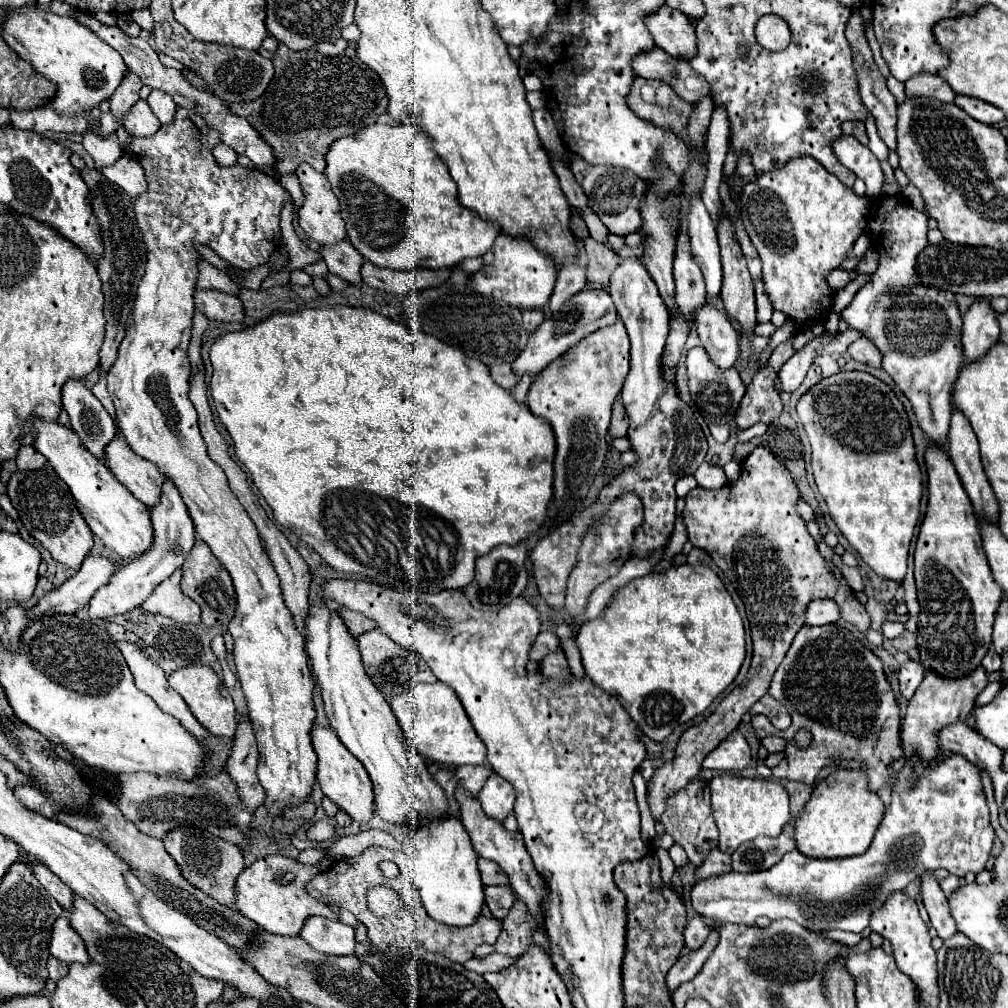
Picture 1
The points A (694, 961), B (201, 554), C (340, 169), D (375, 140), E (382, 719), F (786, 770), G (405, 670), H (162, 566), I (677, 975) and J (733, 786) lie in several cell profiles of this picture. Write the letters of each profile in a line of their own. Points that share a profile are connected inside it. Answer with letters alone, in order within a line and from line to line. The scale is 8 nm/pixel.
A I
B
C D
E
F
G
H
J

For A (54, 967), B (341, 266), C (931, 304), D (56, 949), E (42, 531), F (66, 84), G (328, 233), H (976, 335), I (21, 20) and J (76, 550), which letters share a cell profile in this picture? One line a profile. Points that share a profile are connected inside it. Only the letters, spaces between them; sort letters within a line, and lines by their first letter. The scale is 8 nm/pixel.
A
B
C
D
E J
F I
G
H

